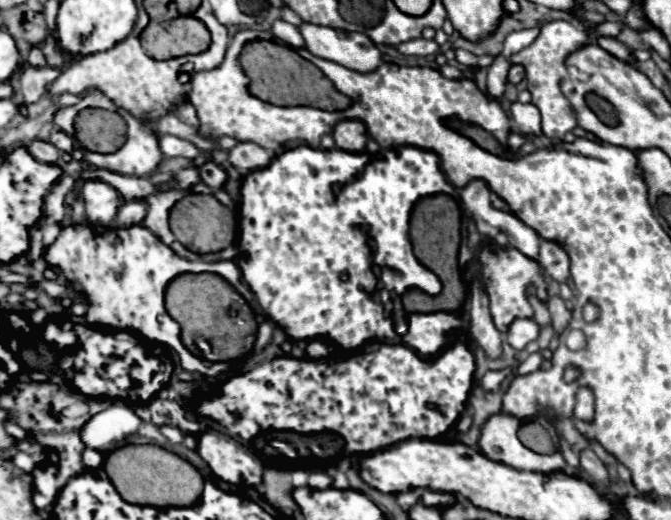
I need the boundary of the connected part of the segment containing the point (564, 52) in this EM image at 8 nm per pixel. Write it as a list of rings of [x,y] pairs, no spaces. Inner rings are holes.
[[[549,21],[541,27],[539,37],[529,47],[525,47],[523,51],[509,57],[511,63],[519,63],[519,65],[525,67],[525,71],[527,71],[527,91],[531,93],[533,105],[537,105],[537,109],[541,111],[541,131],[543,131],[545,137],[549,137],[553,141],[561,141],[565,133],[569,133],[577,127],[575,111],[573,111],[571,103],[563,97],[559,85],[561,85],[563,75],[565,75],[565,59],[573,51],[577,51],[577,49],[581,49],[583,45],[589,45],[589,43],[591,43],[591,39],[589,39],[587,31],[577,29],[569,21]]]

